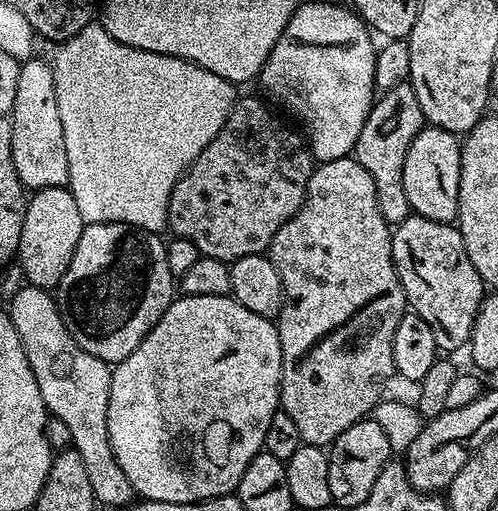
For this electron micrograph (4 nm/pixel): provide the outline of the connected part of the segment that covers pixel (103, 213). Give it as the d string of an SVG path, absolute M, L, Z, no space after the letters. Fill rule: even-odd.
M93 23L78 31L70 40L63 42L64 65L52 65L54 83L58 95L58 115L62 119L62 131L66 135L66 159L70 163L70 175L67 188L71 189L74 200L78 202L78 211L82 211L82 219L90 225L97 225L103 221L117 221L123 225L135 225L137 229L144 229L147 233L163 234L168 229L168 204L170 195L178 183L178 179L202 155L202 151L224 129L228 122L228 112L238 100L233 82L222 79L192 61L183 61L170 55L158 55L150 51L142 51L134 47L126 47L126 43L118 43L103 25Z

